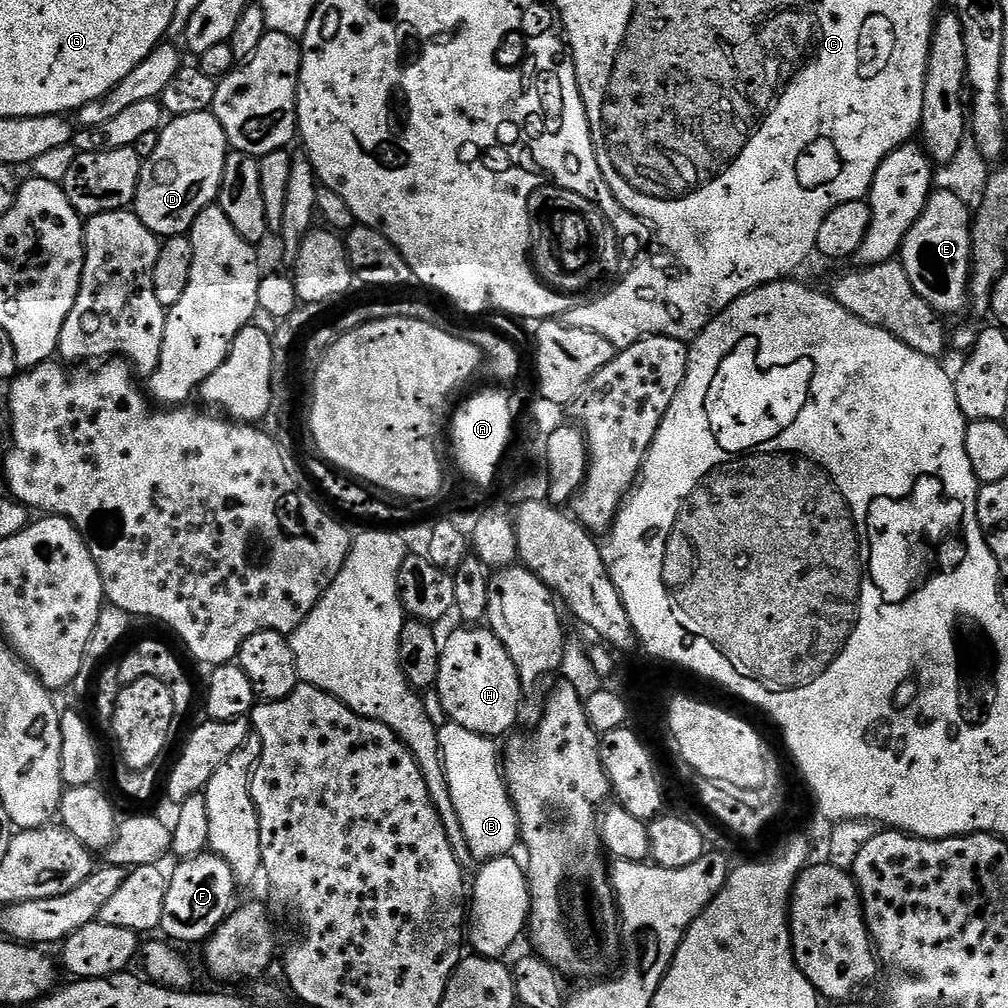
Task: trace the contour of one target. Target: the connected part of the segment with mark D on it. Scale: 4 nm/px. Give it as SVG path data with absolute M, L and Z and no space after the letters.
M211 110L206 112L199 112L198 114L186 114L185 116L177 116L169 119L167 123L159 129L160 137L158 138L158 146L154 146L154 154L143 157L140 165L140 177L138 178L138 190L136 191L136 202L134 205L134 211L136 216L146 227L155 234L157 238L167 238L170 236L183 236L191 233L192 224L198 218L198 214L202 214L204 208L209 207L219 197L220 183L222 182L222 170L224 169L224 163L228 157L230 151L230 145L226 134L222 130L222 126L218 122L218 118Z

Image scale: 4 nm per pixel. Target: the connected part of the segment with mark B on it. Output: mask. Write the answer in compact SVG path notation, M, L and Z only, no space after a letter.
M449 720L444 724L437 729L439 748L443 754L450 798L460 819L469 854L478 864L509 855L520 842L521 825L516 805L503 777L500 749L489 736L480 735Z

